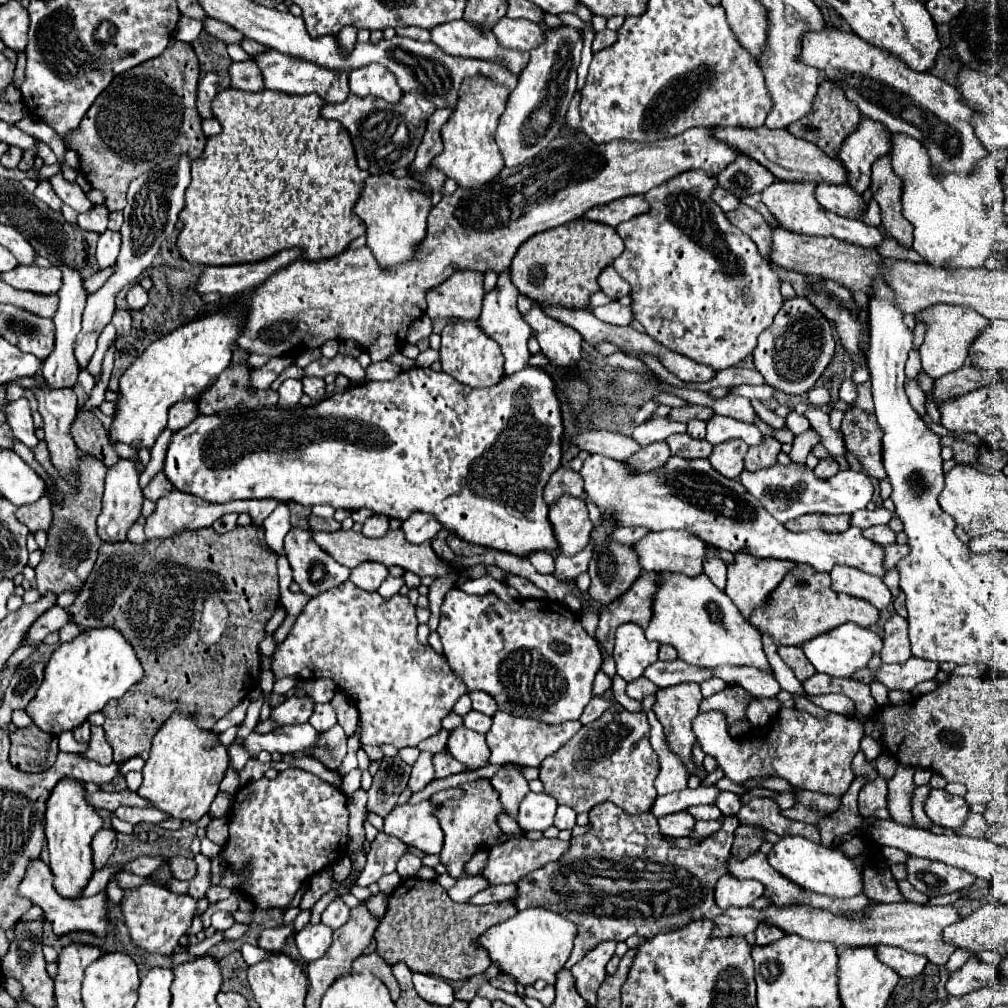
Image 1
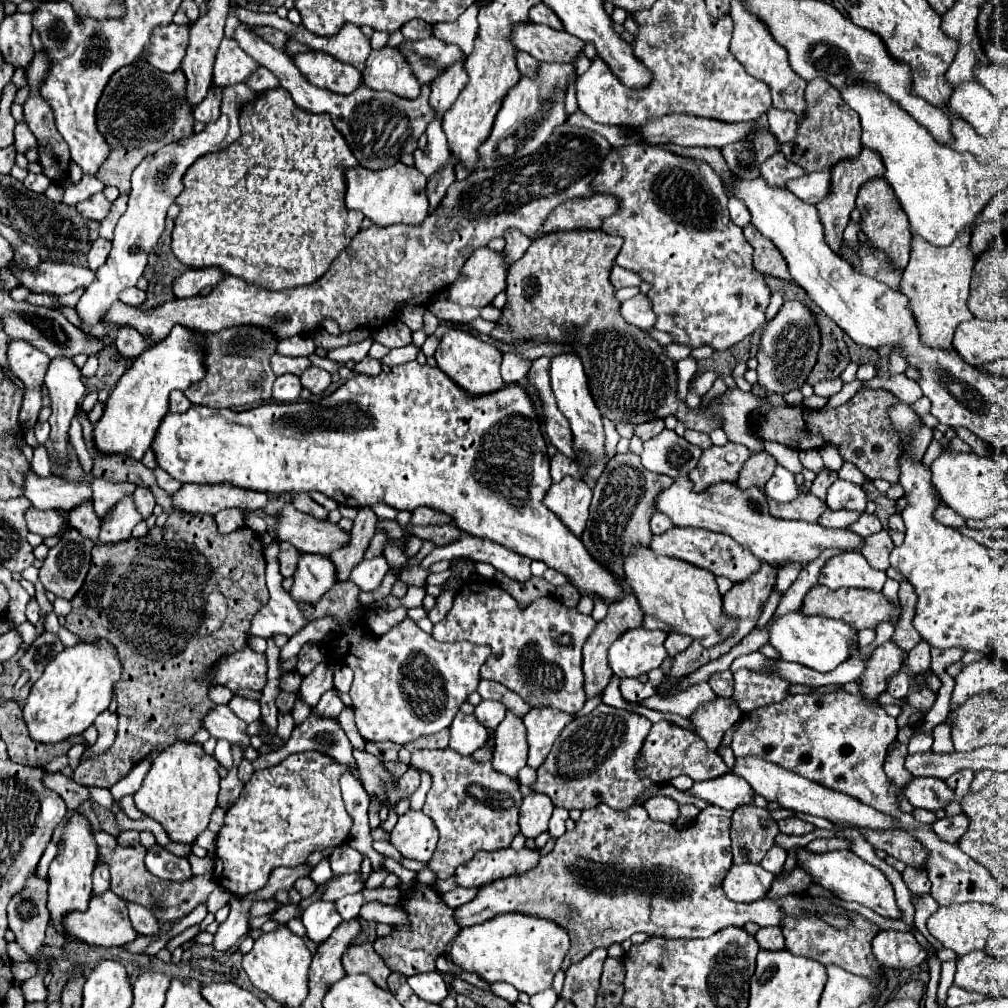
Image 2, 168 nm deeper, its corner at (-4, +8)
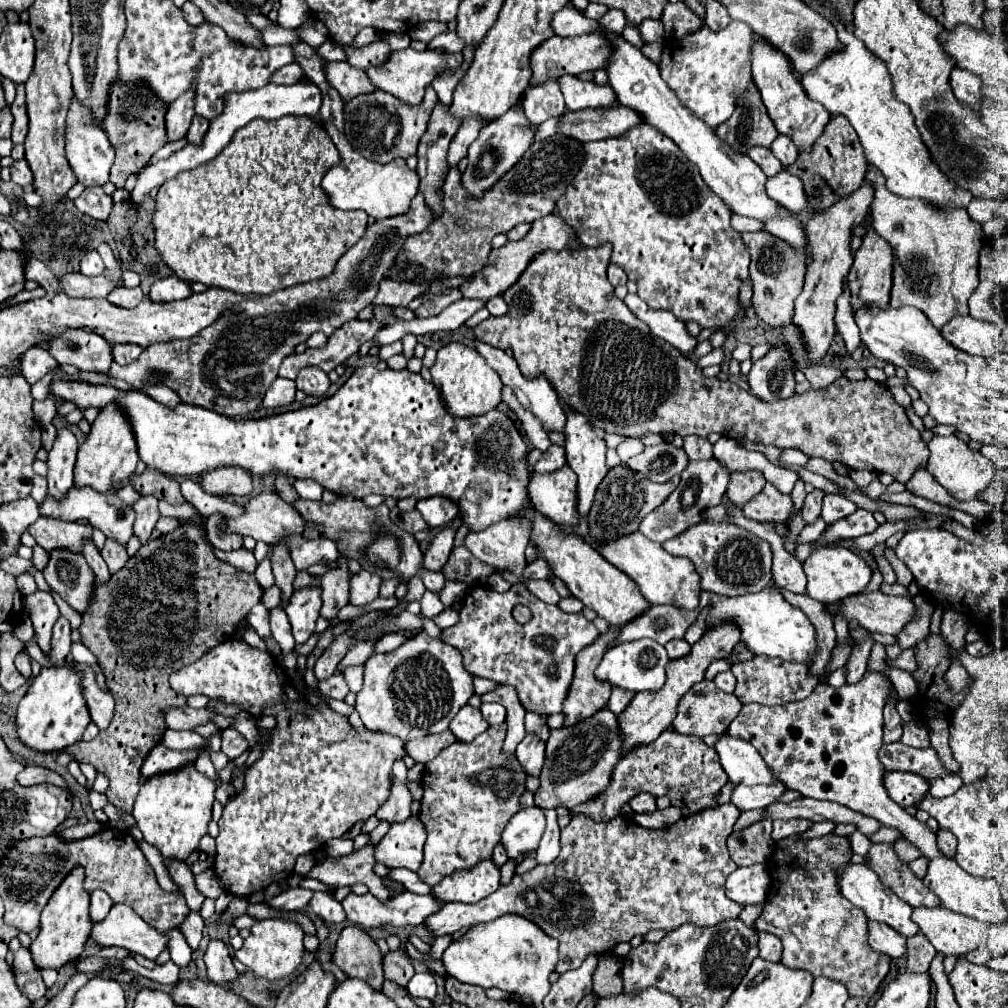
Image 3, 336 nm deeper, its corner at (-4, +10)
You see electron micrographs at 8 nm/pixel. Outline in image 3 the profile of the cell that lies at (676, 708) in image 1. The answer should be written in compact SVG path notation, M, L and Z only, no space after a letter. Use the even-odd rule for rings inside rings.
M664 730L654 742L640 744L626 752L614 768L614 780L610 792L606 796L598 796L598 800L590 800L582 808L574 808L574 814L586 814L594 820L612 820L620 814L622 804L626 804L632 796L640 792L650 792L654 796L670 796L672 806L682 808L684 816L690 816L702 808L716 806L714 796L728 782L726 772L720 766L718 752L708 746L698 736L678 734L676 730Z

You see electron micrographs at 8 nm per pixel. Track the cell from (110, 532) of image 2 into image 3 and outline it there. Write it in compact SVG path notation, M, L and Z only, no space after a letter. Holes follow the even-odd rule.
M106 538L104 542L104 548L102 548L102 558L106 560L110 572L118 572L126 560L128 560L128 552L126 552L126 546L120 544L118 540L112 540L112 538Z

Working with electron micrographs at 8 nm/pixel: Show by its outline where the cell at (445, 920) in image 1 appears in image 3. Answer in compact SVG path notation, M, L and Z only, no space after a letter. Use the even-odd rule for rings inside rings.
M398 948L398 950L390 950L386 956L384 956L384 978L386 980L392 980L400 986L406 986L410 982L410 978L416 974L408 954L404 948Z

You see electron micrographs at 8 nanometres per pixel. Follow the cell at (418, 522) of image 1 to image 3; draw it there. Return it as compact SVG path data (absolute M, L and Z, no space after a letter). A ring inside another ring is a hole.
M440 496L420 500L416 504L416 510L424 516L424 520L428 522L430 528L446 526L446 524L450 524L458 516L458 506L452 504L452 500L448 502L446 498L440 498Z

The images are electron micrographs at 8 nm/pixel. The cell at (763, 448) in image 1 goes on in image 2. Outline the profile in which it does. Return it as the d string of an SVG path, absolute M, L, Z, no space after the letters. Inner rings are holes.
M768 452L752 454L748 458L748 462L742 466L740 478L736 480L736 486L740 486L740 490L746 490L750 486L764 488L766 482L772 478L774 468L776 468L776 460Z

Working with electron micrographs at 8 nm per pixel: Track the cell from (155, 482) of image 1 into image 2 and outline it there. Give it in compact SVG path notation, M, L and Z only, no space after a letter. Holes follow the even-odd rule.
M136 488L132 496L134 496L134 504L136 504L136 510L140 512L142 520L148 520L148 516L152 514L152 508L156 504L152 492L146 490L146 488Z

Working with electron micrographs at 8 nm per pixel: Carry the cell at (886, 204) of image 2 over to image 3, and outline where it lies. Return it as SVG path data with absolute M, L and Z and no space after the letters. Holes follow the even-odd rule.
M868 216L862 226L866 226L866 234L862 236L860 248L854 252L854 262L848 272L850 290L852 290L852 308L856 310L862 304L876 304L876 306L888 306L890 300L890 288L892 288L892 266L894 266L894 254L892 246L874 232L872 218Z

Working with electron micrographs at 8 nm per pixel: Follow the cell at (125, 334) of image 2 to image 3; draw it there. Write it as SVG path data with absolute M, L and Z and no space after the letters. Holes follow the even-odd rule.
M114 344L112 346L112 354L114 354L114 360L118 364L130 364L134 362L140 354L142 354L142 346L138 344Z

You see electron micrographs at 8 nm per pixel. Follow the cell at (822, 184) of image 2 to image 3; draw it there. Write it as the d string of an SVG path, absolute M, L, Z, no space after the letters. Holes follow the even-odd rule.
M786 170L778 172L778 176L768 178L766 192L778 200L778 204L786 206L792 212L800 212L808 204L808 194L804 188L804 182L798 176L788 174Z

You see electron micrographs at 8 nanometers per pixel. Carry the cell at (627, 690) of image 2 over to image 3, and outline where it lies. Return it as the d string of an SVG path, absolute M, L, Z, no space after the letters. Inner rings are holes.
M614 688L614 690L612 690L612 696L610 696L610 700L608 700L608 708L614 710L616 714L620 714L620 712L630 704L632 698L634 698L634 692L628 692L628 690L624 690L624 688Z

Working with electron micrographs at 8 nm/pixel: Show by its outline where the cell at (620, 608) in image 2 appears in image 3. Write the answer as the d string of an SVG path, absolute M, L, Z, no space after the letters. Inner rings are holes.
M610 626L608 632L600 634L590 646L586 646L584 650L578 652L578 656L576 656L576 672L574 672L574 684L570 686L570 696L566 696L566 704L564 704L564 714L566 714L566 724L564 726L576 724L578 720L586 720L586 716L592 716L594 712L598 712L598 708L604 708L608 704L612 686L606 684L606 680L598 680L596 674L594 674L594 670L600 664L602 656L606 654L608 644L614 642L618 638L618 634L620 634L620 626Z

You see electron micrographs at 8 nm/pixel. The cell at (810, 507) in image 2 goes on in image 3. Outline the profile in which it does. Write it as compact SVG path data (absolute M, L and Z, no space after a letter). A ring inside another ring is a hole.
M768 482L762 492L744 506L744 516L758 522L786 522L792 510L792 496L778 492L778 488Z

